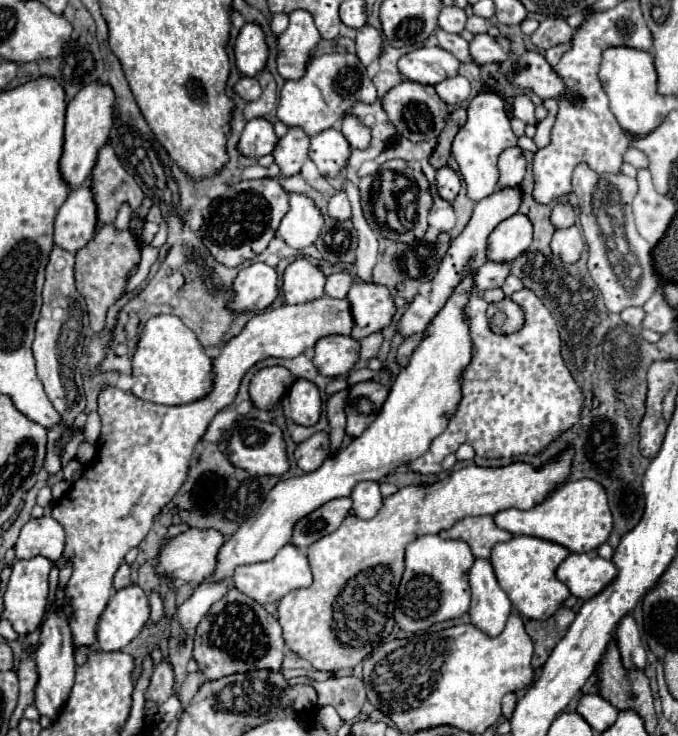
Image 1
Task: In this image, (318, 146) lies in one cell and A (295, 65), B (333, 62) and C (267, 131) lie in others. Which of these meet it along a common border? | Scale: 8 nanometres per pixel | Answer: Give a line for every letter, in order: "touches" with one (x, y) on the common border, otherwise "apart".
A: apart
B: touches (324, 130)
C: apart

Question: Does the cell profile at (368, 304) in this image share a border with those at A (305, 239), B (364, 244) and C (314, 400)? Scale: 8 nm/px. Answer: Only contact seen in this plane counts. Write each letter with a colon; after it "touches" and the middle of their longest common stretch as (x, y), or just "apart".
A: apart
B: touches (363, 281)
C: apart

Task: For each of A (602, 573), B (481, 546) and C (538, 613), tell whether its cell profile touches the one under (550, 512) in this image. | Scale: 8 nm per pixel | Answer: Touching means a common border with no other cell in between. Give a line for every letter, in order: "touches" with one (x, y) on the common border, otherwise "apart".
A: touches (583, 551)
B: touches (501, 528)
C: touches (544, 540)

